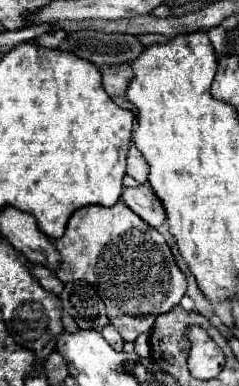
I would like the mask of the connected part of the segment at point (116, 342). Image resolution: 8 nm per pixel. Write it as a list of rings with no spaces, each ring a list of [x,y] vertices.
[[[110,324],[104,326],[104,328],[102,328],[102,336],[106,338],[106,342],[108,342],[114,350],[118,350],[118,352],[122,350],[124,340],[122,340],[122,336],[118,334],[118,330],[114,330],[114,326],[110,326]]]

